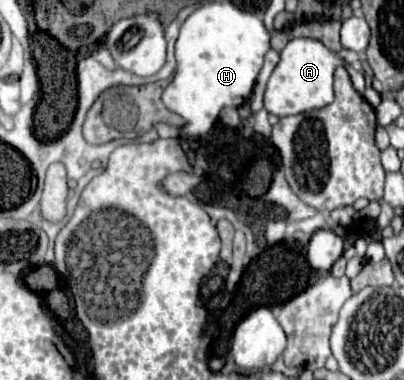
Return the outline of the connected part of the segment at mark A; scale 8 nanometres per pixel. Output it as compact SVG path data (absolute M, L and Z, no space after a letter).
M292 38L284 50L280 52L280 62L276 64L274 72L270 74L270 80L266 84L266 92L264 92L264 108L274 114L274 116L290 116L290 114L300 114L300 112L308 112L308 110L320 110L324 106L328 106L332 100L334 100L334 70L338 66L346 66L348 72L350 72L350 78L352 78L352 84L354 88L364 94L364 74L354 70L350 64L346 64L336 52L328 50L320 40L314 40L314 38Z

